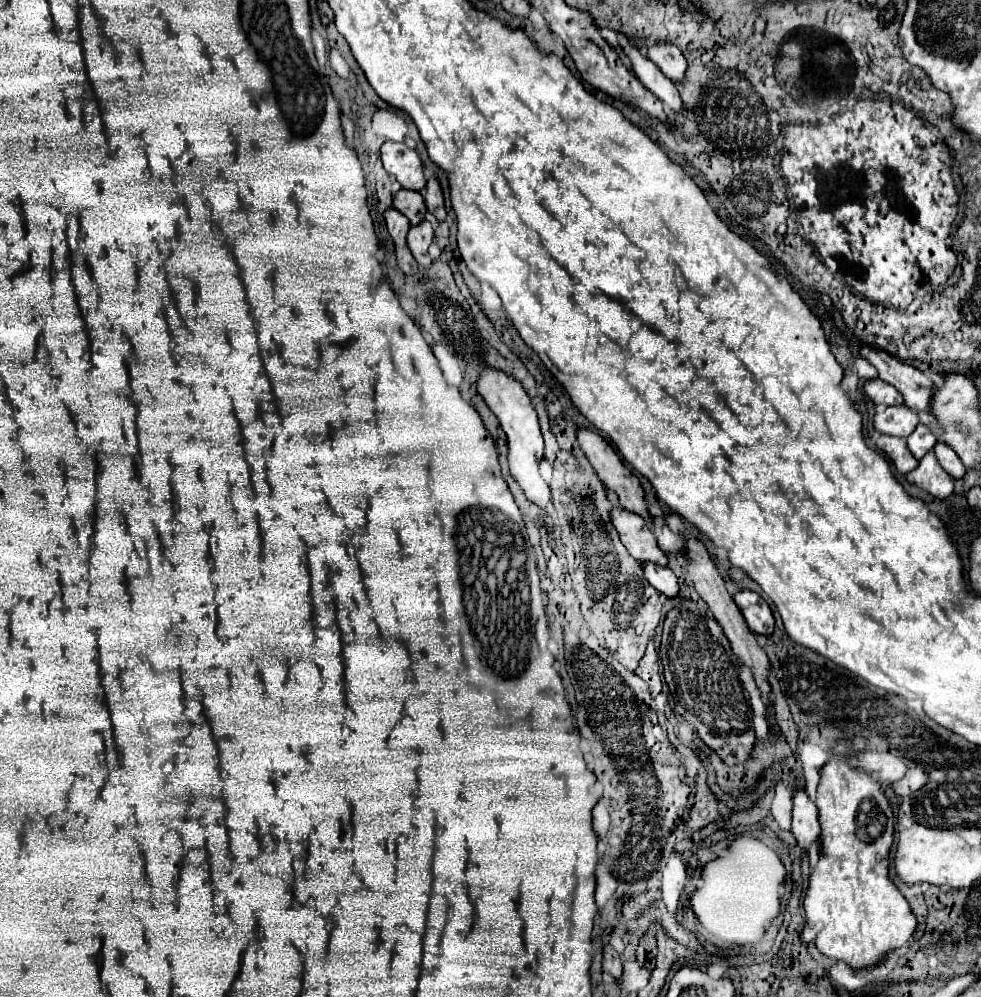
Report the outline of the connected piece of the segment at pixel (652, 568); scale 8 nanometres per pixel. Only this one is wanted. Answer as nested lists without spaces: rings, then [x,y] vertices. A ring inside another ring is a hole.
[[[643,563],[643,573],[645,573],[647,581],[663,595],[667,595],[667,597],[679,595],[679,579],[675,577],[675,573],[671,569],[653,565],[653,563]]]

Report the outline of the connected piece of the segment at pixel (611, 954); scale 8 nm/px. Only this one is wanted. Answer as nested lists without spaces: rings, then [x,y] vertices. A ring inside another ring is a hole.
[[[611,945],[603,947],[603,971],[611,973],[615,979],[621,977],[621,955]]]

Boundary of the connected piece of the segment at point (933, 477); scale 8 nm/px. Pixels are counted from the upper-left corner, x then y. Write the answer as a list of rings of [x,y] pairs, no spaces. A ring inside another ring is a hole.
[[[929,451],[921,461],[919,461],[919,467],[913,469],[909,475],[907,475],[907,481],[929,491],[933,497],[937,499],[945,499],[953,493],[953,487],[951,487],[951,475],[947,475],[943,471],[943,467],[939,465],[939,461],[935,459],[935,453]]]

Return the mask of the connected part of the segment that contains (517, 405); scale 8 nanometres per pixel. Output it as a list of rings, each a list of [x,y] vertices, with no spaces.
[[[485,369],[481,373],[477,389],[479,389],[481,397],[485,399],[485,403],[489,405],[489,409],[497,415],[501,429],[507,433],[511,475],[515,477],[515,481],[519,483],[519,487],[527,495],[527,499],[547,511],[549,505],[553,503],[553,495],[551,495],[551,487],[545,483],[545,479],[539,473],[539,463],[543,459],[543,435],[541,435],[539,419],[531,405],[529,395],[525,393],[525,389],[521,387],[519,381],[515,381],[513,377],[509,377],[505,373],[499,373],[495,369]]]

